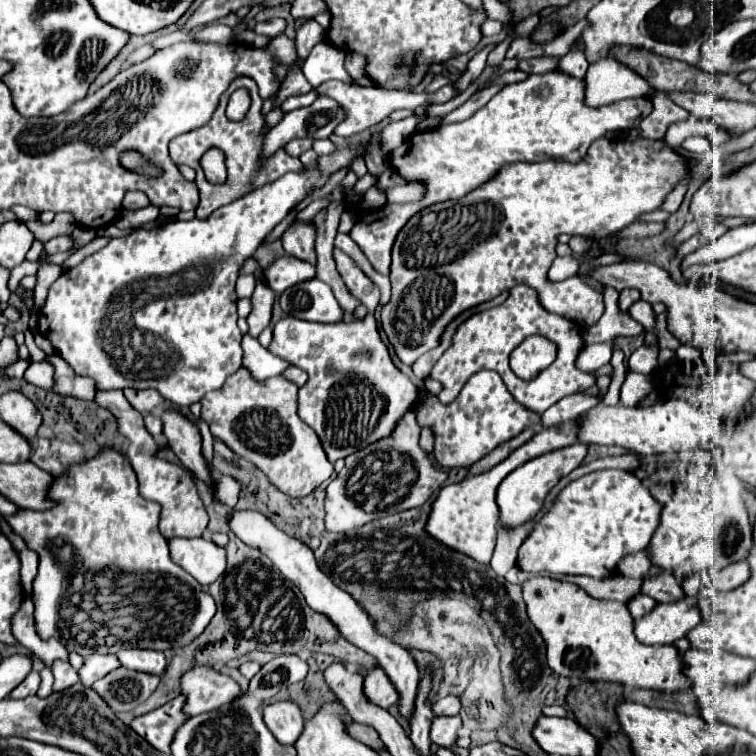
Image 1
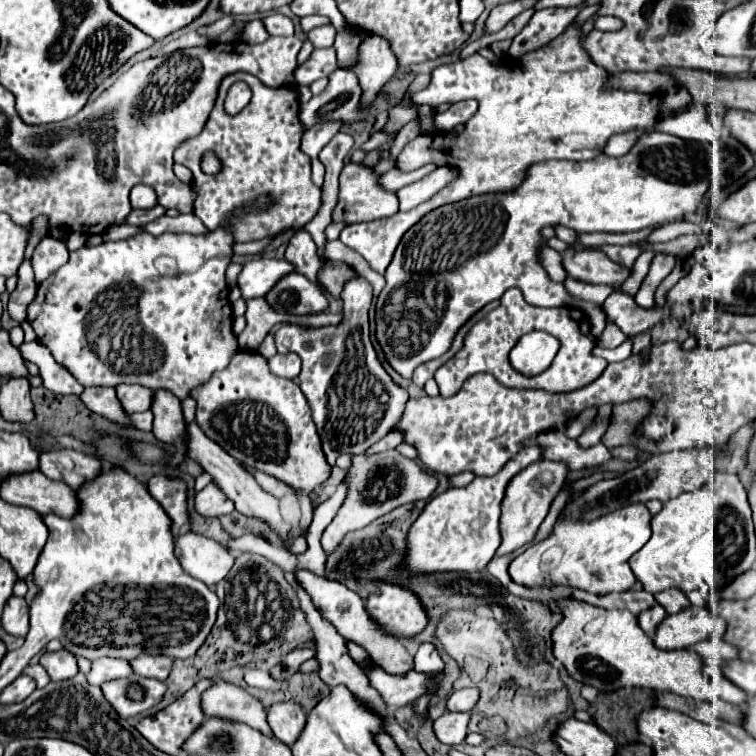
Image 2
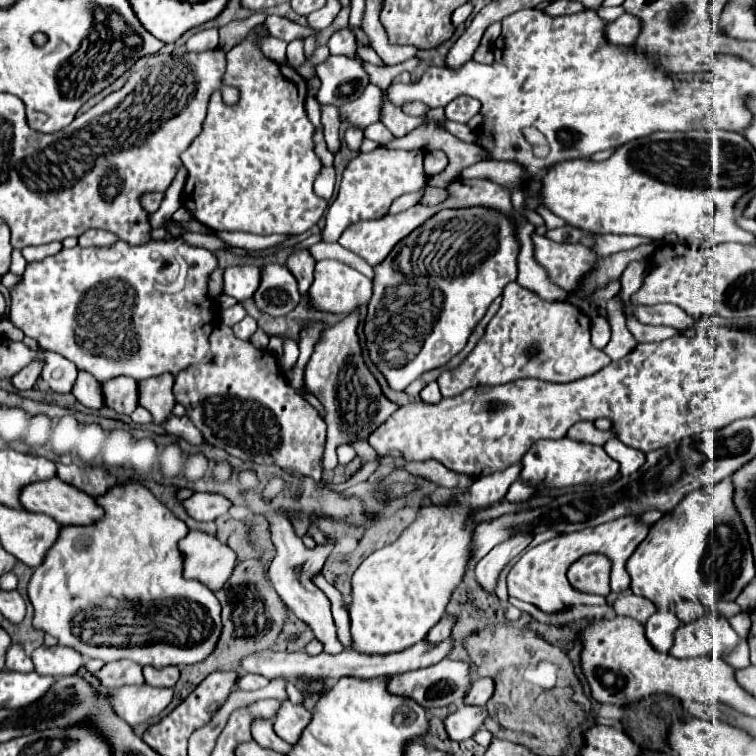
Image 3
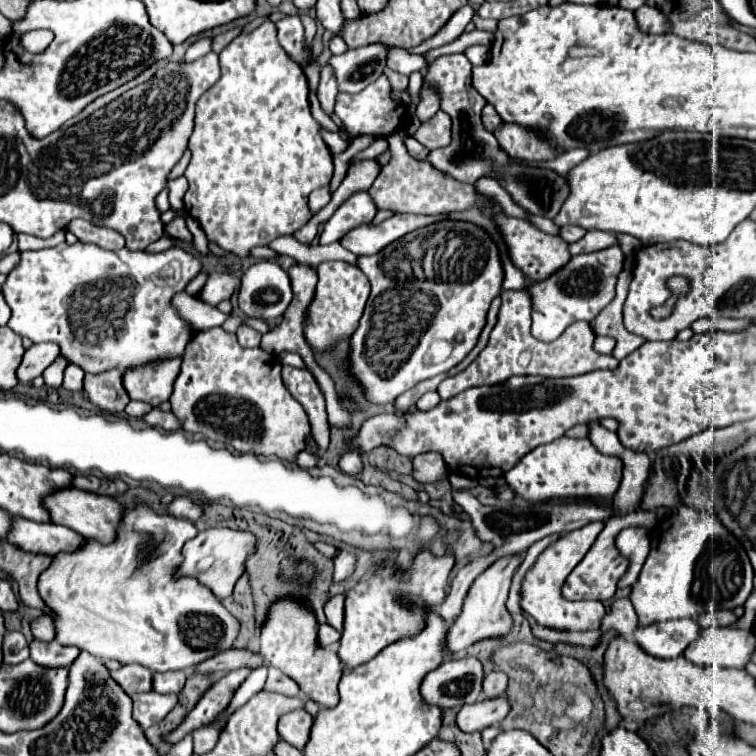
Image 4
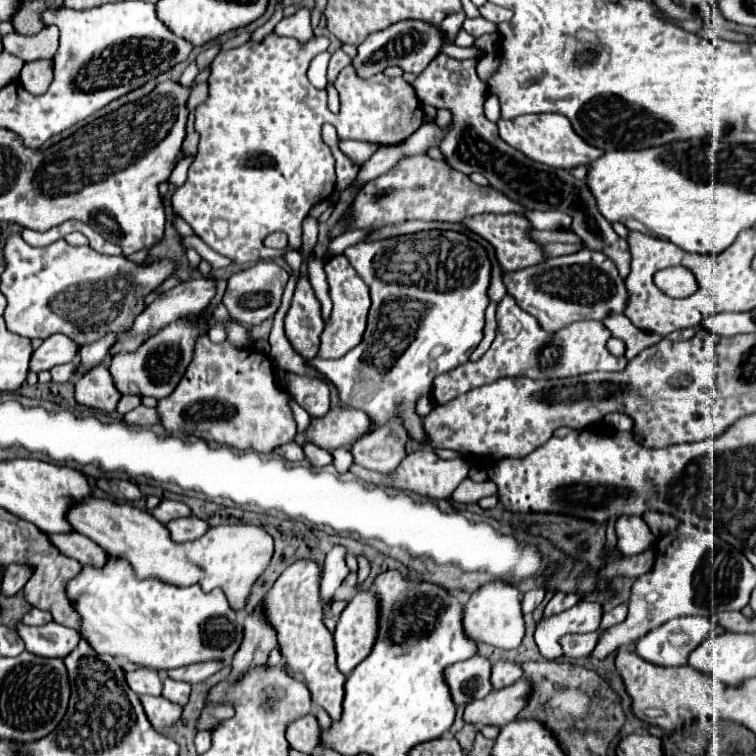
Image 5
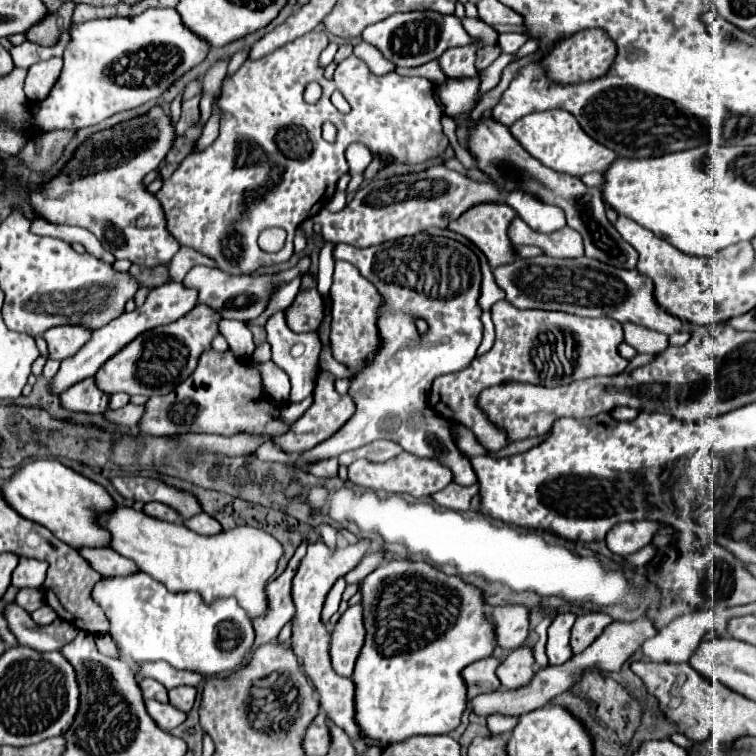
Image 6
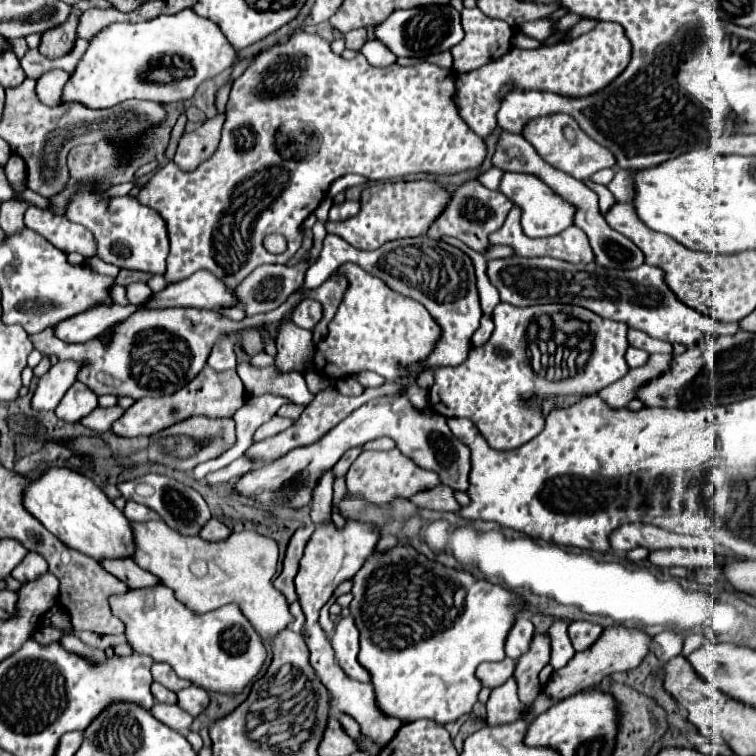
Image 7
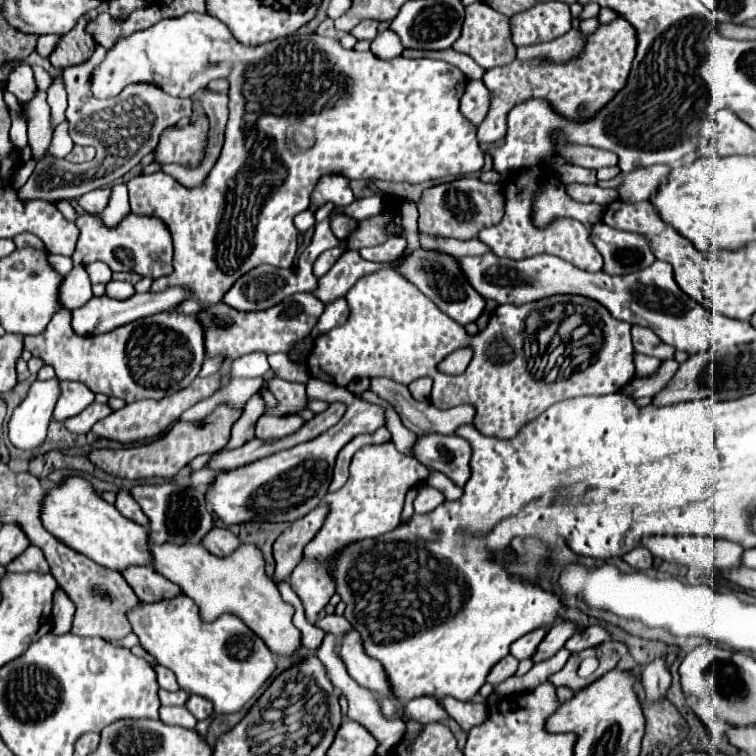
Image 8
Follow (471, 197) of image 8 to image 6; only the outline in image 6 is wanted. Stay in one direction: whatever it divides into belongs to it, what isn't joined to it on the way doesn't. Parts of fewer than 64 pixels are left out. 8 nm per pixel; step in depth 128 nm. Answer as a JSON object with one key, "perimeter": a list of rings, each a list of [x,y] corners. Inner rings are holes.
{"perimeter":[[[504,204],[504,206],[476,206],[476,210],[468,210],[456,222],[450,222],[448,228],[452,232],[458,232],[458,234],[466,236],[468,240],[472,240],[486,254],[490,266],[498,268],[504,264],[512,264],[518,258],[514,244],[508,238],[508,226],[512,224],[514,218],[516,218],[516,212],[508,204]]]}

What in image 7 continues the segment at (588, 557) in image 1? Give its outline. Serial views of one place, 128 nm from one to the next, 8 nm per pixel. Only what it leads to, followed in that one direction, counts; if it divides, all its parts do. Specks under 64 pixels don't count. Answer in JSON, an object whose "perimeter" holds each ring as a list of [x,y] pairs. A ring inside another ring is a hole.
{"perimeter":[[[636,522],[616,528],[611,533],[610,546],[614,552],[626,553],[634,550],[636,546],[644,546],[648,550],[662,550],[662,548],[700,548],[704,544],[690,536],[680,536],[652,524]],[[554,620],[546,634],[550,636],[550,664],[554,666],[554,670],[558,670],[566,666],[568,660],[576,654],[568,638],[568,622]]]}

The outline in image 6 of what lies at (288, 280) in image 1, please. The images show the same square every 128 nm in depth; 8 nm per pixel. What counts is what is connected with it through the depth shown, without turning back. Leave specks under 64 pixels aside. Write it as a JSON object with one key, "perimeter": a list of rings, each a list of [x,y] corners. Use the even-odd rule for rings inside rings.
{"perimeter":[[[170,282],[170,284],[164,284],[164,286],[152,288],[152,292],[148,294],[143,306],[136,308],[132,312],[125,312],[106,326],[95,330],[90,336],[90,340],[78,350],[78,354],[74,354],[72,358],[62,362],[56,378],[52,380],[52,392],[62,394],[72,384],[76,384],[76,382],[80,382],[80,380],[84,380],[88,376],[94,376],[106,360],[110,360],[116,352],[120,352],[136,336],[178,320],[180,316],[188,314],[196,304],[198,304],[198,290],[186,288],[182,282]]]}

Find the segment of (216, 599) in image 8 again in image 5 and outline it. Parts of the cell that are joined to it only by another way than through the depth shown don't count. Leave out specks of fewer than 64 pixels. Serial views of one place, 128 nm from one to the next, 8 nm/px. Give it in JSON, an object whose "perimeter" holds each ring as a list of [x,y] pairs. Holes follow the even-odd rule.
{"perimeter":[[[86,496],[82,502],[74,502],[66,512],[66,520],[74,532],[88,536],[104,552],[126,558],[138,578],[152,576],[174,586],[200,584],[204,592],[220,588],[234,610],[244,610],[252,584],[266,570],[274,552],[272,536],[250,524],[214,526],[194,542],[176,544],[168,538],[166,526],[152,514],[130,504],[116,504],[114,500],[96,496]]]}

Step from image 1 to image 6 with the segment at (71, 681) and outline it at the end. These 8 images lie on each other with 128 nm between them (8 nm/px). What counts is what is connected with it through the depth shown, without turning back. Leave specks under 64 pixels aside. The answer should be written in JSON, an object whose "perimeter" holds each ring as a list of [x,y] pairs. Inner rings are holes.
{"perimeter":[[[14,602],[6,606],[4,618],[6,618],[10,630],[16,634],[18,642],[22,646],[34,648],[38,652],[62,650],[78,634],[76,626],[68,626],[68,622],[64,622],[60,618],[56,618],[46,628],[40,628],[36,622],[32,622],[30,614],[26,610],[20,610],[20,606]]]}

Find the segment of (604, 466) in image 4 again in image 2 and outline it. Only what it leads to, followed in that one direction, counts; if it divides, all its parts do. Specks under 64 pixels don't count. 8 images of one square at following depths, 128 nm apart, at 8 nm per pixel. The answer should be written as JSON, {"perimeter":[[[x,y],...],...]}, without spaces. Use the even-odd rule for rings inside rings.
{"perimeter":[[[548,430],[538,434],[536,442],[544,448],[544,458],[548,460],[564,460],[570,470],[582,470],[588,466],[600,466],[602,462],[610,460],[608,448],[600,442],[598,446],[592,446],[588,450],[580,448],[578,442],[572,442],[570,438],[564,438],[558,430]]]}

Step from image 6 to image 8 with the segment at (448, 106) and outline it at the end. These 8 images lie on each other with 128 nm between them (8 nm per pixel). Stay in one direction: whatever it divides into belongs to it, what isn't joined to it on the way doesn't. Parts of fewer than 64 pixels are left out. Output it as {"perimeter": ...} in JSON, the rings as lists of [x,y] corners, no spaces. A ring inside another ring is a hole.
{"perimeter":[[[614,18],[610,24],[598,26],[586,38],[586,44],[580,50],[580,54],[568,62],[552,62],[552,60],[544,60],[544,58],[524,62],[524,60],[514,58],[506,66],[496,66],[496,68],[486,70],[482,76],[482,82],[490,92],[490,108],[488,108],[488,114],[482,120],[482,124],[478,124],[478,140],[480,142],[498,142],[500,138],[504,138],[508,110],[512,110],[512,106],[516,106],[528,98],[548,98],[548,102],[552,102],[552,106],[556,110],[560,110],[560,114],[564,114],[566,118],[592,118],[592,114],[596,114],[596,110],[600,110],[600,106],[608,104],[608,98],[612,98],[612,94],[616,94],[616,90],[624,88],[624,82],[628,78],[628,72],[630,72],[630,66],[634,60],[634,50],[636,50],[636,32],[624,18]]]}

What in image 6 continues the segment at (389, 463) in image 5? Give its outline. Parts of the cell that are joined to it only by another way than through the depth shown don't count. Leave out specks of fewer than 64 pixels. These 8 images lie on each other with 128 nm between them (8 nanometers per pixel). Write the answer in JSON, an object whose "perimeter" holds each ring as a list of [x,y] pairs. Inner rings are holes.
{"perimeter":[[[376,440],[372,444],[356,448],[352,452],[344,452],[338,460],[340,460],[342,466],[350,466],[354,460],[360,460],[360,458],[366,458],[370,462],[386,462],[386,460],[396,458],[402,452],[404,452],[402,446],[398,446],[398,444],[390,442],[390,440]]]}

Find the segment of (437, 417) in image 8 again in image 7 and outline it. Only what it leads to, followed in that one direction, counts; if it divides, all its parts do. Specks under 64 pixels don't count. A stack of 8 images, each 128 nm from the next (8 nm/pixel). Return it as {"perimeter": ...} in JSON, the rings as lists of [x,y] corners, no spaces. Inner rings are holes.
{"perimeter":[[[360,372],[360,374],[354,374],[354,378],[356,378],[364,388],[372,388],[372,386],[382,386],[382,384],[384,384],[384,378],[380,378],[378,374],[372,374],[372,372]]]}

